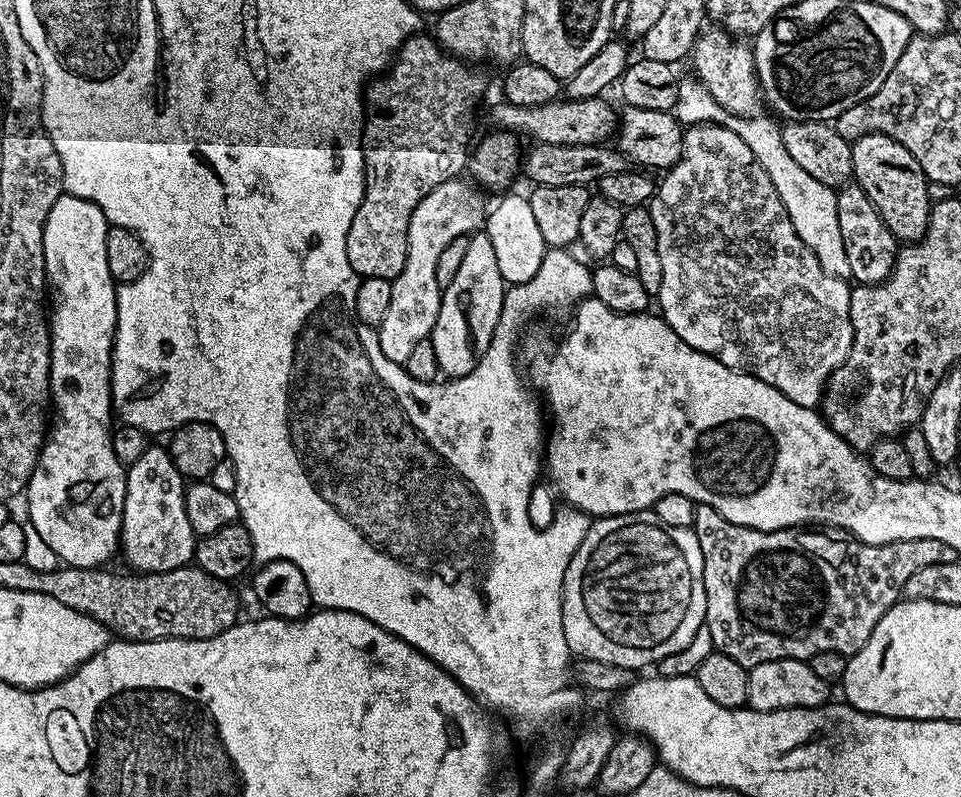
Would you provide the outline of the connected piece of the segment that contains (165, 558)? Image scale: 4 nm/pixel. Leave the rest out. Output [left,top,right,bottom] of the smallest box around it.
[119,446,197,573]

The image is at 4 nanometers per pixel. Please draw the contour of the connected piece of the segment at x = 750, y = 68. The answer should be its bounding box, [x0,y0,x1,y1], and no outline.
[690,26,762,115]

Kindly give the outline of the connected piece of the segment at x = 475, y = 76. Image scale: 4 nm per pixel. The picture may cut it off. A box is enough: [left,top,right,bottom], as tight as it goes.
[346,34,488,281]

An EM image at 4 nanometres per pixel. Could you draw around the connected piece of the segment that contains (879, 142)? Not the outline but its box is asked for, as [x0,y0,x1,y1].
[851,132,933,242]

